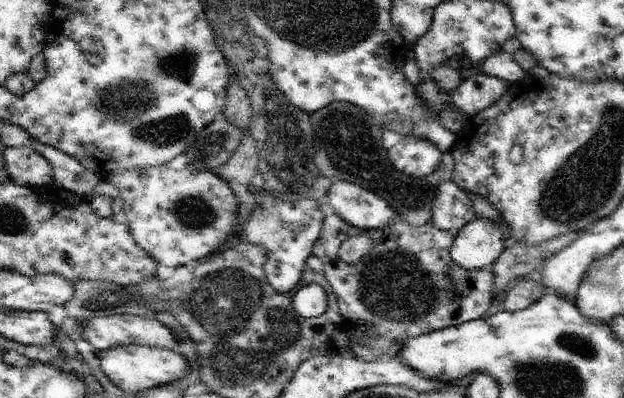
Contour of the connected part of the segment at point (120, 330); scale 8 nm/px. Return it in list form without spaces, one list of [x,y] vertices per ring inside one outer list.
[[[110,315],[109,317],[93,317],[89,324],[80,323],[84,328],[83,338],[99,351],[107,351],[114,347],[128,346],[128,345],[140,345],[149,347],[158,347],[161,349],[178,350],[178,338],[174,332],[176,330],[168,328],[168,325],[162,324],[159,320],[147,319],[142,315]]]

